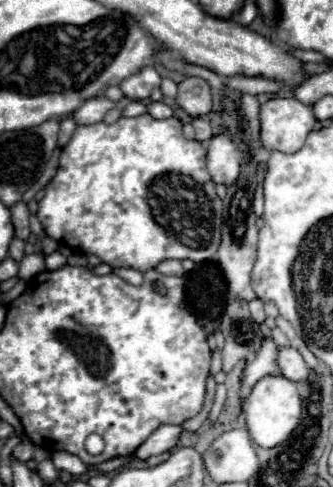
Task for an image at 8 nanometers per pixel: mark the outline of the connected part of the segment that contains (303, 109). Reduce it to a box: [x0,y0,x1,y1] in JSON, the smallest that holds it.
[259,99,315,153]

